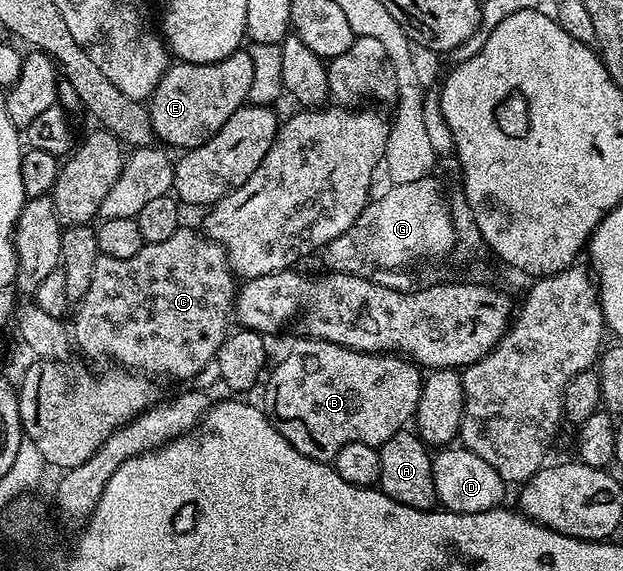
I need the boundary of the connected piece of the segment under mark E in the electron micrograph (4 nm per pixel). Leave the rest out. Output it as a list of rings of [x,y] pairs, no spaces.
[[[247,49],[237,50],[229,57],[212,63],[172,62],[149,97],[151,124],[156,140],[168,148],[178,149],[190,149],[209,141],[209,137],[213,137],[217,129],[221,129],[221,125],[225,125],[225,121],[229,121],[229,117],[233,117],[233,113],[237,113],[237,109],[248,102],[247,94],[256,82],[255,63]]]

